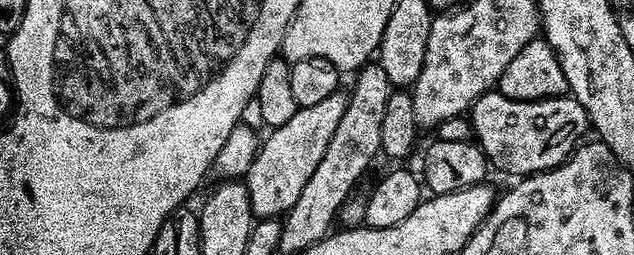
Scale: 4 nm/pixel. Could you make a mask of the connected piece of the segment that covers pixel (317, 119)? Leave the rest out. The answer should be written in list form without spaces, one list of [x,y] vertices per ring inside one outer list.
[[[337,90],[330,98],[318,102],[318,106],[297,108],[290,122],[267,133],[269,136],[261,143],[260,153],[254,158],[246,177],[253,217],[280,218],[292,209],[294,202],[298,202],[306,182],[310,182],[314,170],[318,170],[318,162],[322,162],[326,146],[330,146],[330,138],[334,138],[347,105],[348,92]]]

